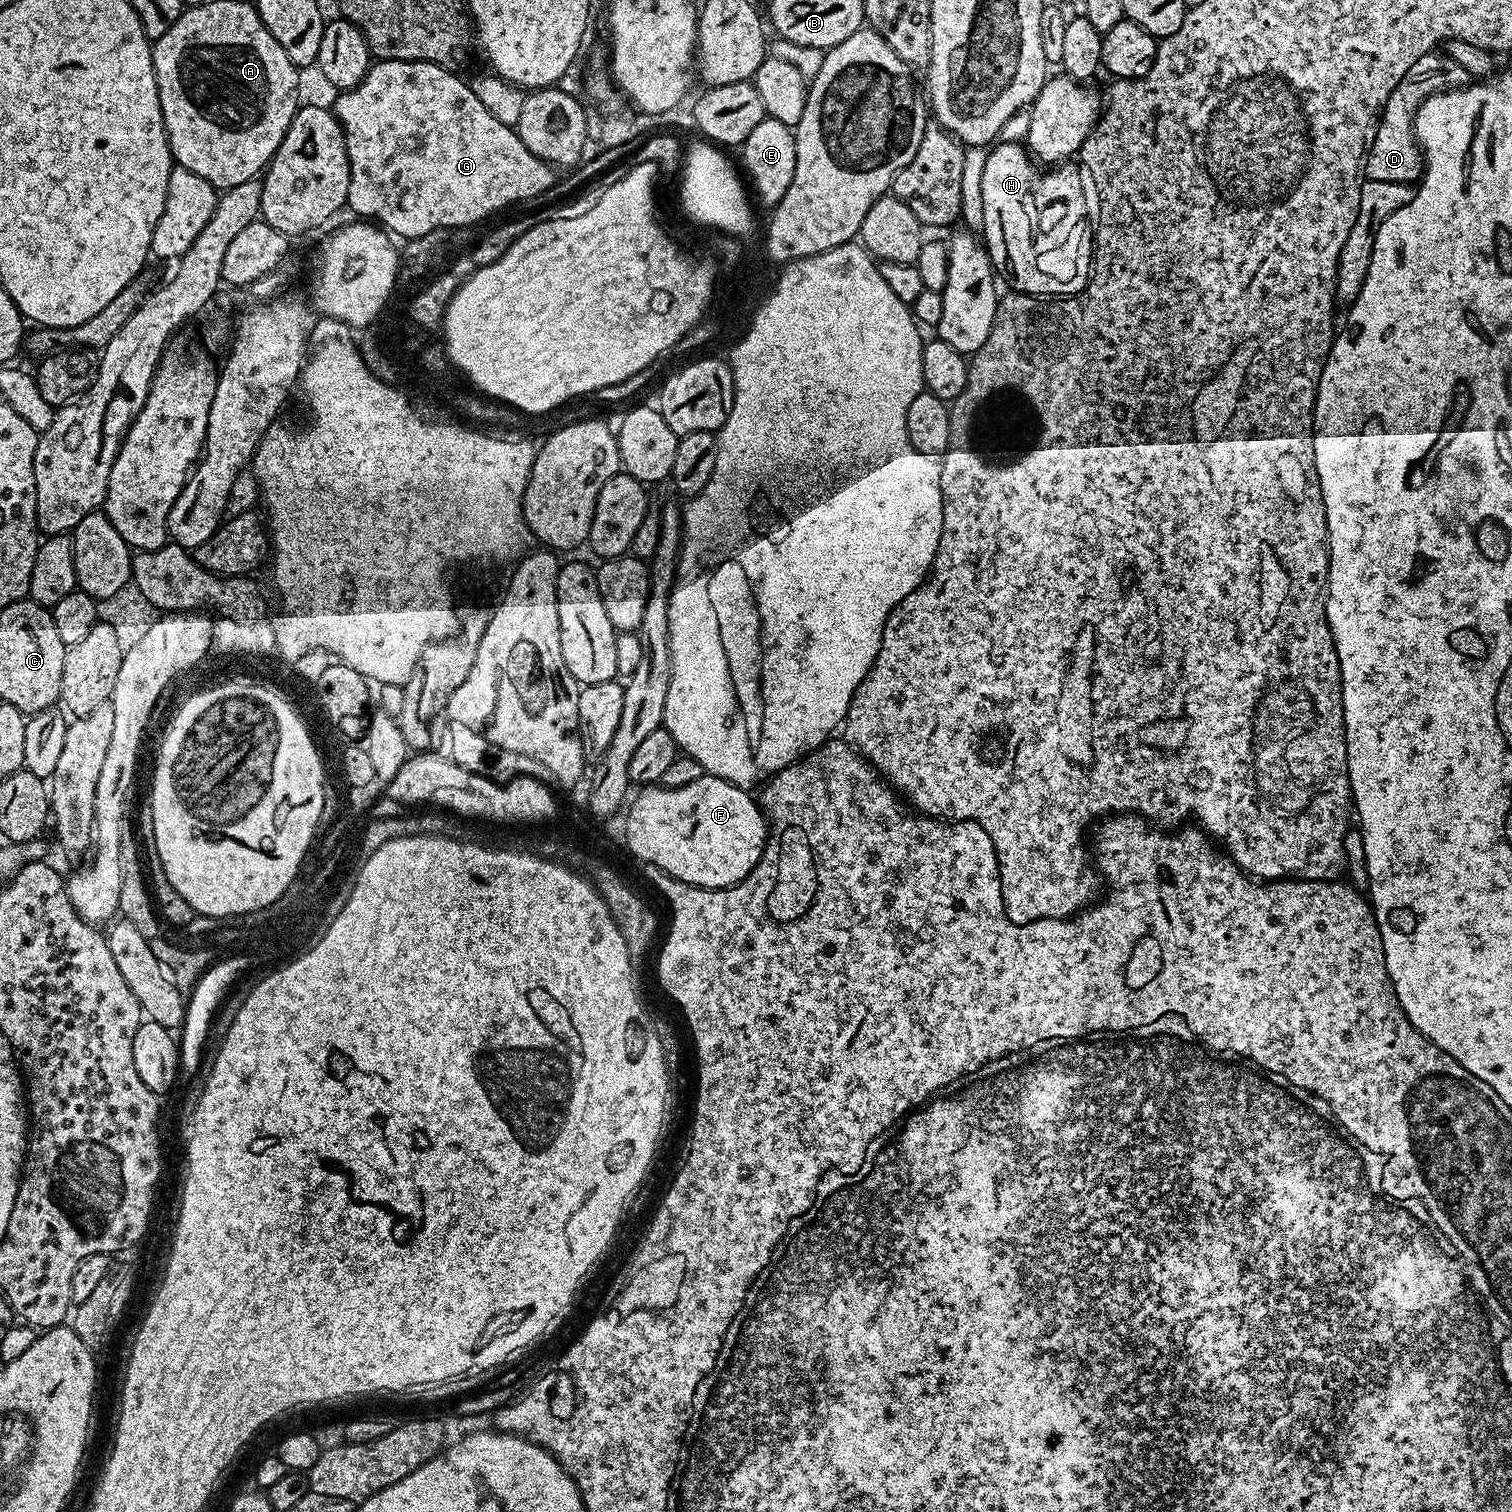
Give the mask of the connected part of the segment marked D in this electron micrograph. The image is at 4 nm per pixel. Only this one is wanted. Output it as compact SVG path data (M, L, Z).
M1430 51L1406 74L1402 74L1402 82L1390 90L1390 98L1386 98L1386 106L1380 112L1380 121L1374 134L1374 142L1368 148L1364 157L1363 175L1369 180L1378 182L1398 182L1399 184L1415 185L1424 175L1424 154L1420 151L1420 144L1416 141L1416 115L1426 102L1426 98L1435 92L1445 92L1449 88L1462 88L1469 83L1468 72L1452 56L1436 56Z

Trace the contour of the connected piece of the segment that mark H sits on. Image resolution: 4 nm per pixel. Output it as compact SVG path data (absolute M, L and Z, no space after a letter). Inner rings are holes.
M1000 142L987 153L981 184L985 218L982 243L988 250L988 257L992 259L993 269L1001 277L1004 275L1008 279L1007 287L1013 292L1025 292L1028 296L1063 298L1076 295L1088 285L1092 271L1094 236L1090 231L1090 220L1088 224L1084 217L1088 212L1088 200L1084 197L1085 177L1079 167L1076 169L1071 168L1072 166L1071 163L1064 162L1041 170L1027 147L1020 142Z

